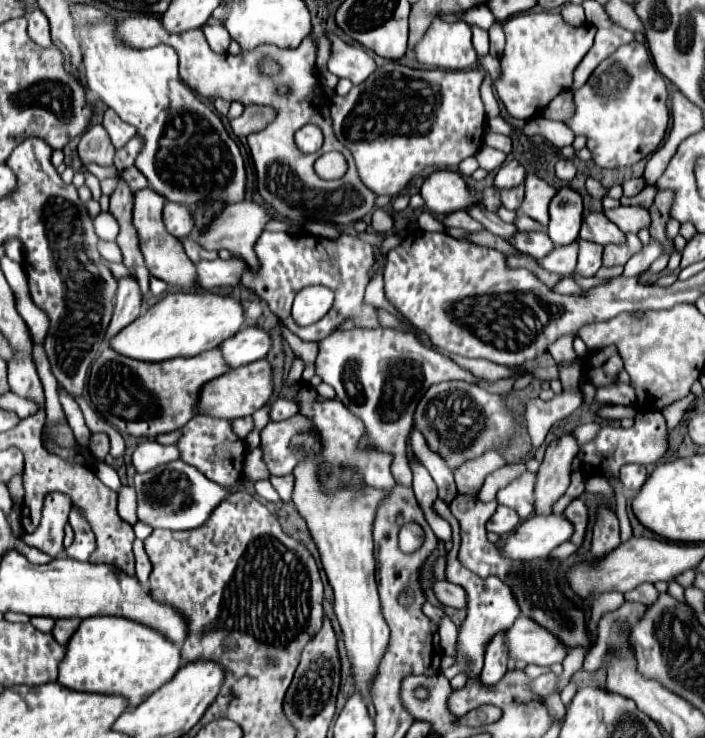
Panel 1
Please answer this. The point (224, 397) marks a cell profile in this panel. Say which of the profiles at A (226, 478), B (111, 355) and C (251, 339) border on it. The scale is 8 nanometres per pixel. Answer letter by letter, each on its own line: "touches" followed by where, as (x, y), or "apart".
A: touches (215, 416)
B: touches (208, 383)
C: touches (249, 363)

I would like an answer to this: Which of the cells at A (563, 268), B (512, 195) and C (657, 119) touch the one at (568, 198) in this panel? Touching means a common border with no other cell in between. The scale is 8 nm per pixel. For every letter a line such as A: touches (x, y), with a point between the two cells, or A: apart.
A: touches (565, 246)
B: apart
C: apart

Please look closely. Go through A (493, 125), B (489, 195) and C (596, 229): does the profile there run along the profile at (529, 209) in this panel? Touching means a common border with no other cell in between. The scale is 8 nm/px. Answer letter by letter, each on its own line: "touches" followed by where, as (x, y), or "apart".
A: apart
B: apart
C: apart

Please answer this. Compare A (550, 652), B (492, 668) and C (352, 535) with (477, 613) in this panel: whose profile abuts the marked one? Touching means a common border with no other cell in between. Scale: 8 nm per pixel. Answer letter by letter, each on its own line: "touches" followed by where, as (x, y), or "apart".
A: touches (511, 624)
B: touches (485, 652)
C: apart

